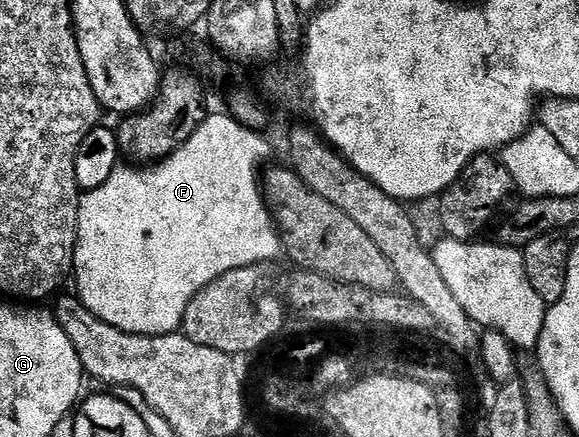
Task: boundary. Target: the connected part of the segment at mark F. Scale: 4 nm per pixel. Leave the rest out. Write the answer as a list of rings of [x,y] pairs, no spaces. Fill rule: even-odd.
[[[206,115],[205,120],[187,138],[179,150],[175,150],[166,160],[158,160],[152,166],[118,166],[95,190],[85,192],[77,201],[77,241],[73,247],[73,266],[71,276],[77,279],[76,299],[81,301],[82,308],[86,308],[93,316],[98,316],[107,326],[115,326],[128,336],[167,336],[176,333],[181,327],[181,319],[195,294],[199,294],[210,284],[218,280],[223,274],[240,268],[251,268],[264,265],[264,260],[273,260],[281,252],[281,237],[274,225],[273,217],[261,195],[259,171],[257,167],[269,156],[269,144],[261,137],[260,131],[247,128],[233,119],[232,115]]]

